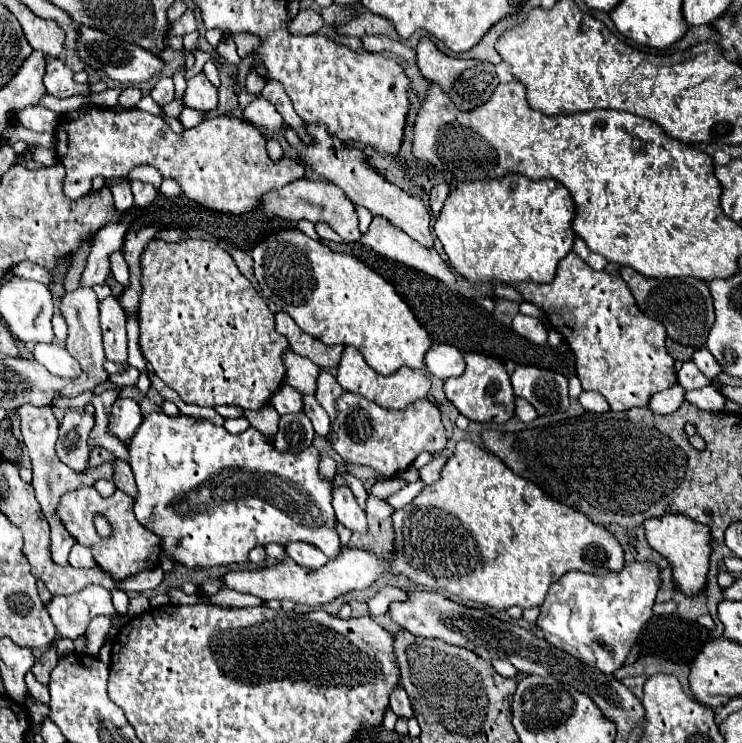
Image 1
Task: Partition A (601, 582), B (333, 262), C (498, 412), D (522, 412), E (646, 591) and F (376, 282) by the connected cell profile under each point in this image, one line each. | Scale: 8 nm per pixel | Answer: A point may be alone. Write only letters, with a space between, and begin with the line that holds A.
A E
B F
C
D

